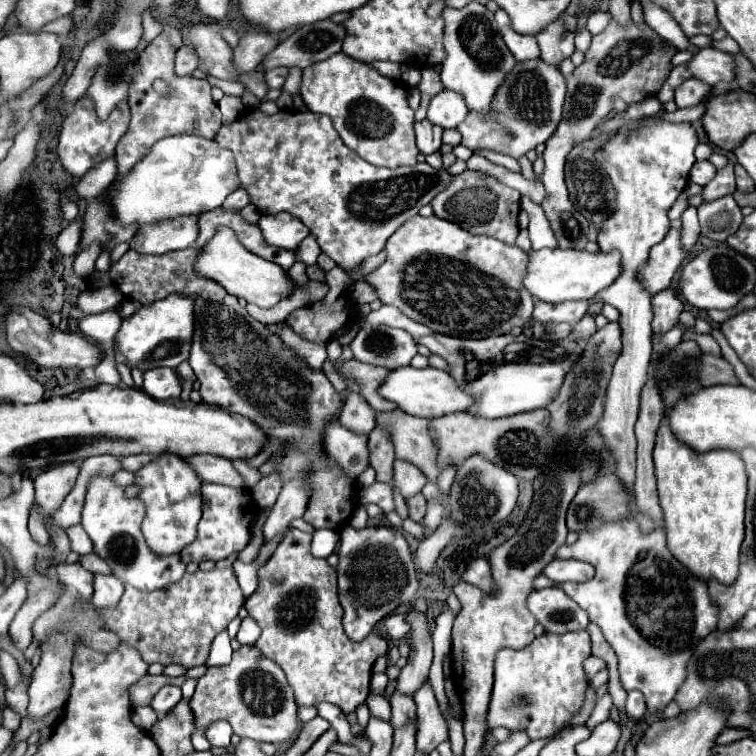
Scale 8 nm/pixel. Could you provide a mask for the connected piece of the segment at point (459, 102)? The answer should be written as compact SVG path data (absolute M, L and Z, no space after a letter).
M450 90L438 92L428 106L428 120L442 128L458 128L468 116L468 108L460 94L452 94Z

